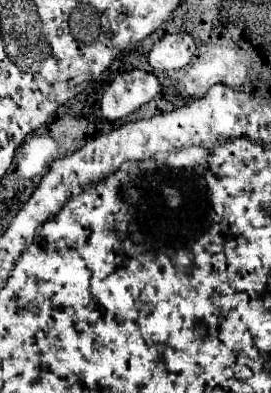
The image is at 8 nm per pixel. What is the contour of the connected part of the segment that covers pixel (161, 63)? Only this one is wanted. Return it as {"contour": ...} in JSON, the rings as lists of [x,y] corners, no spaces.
{"contour":[[[187,33],[165,35],[153,45],[147,61],[155,71],[173,71],[189,63],[195,53],[195,39]]]}

